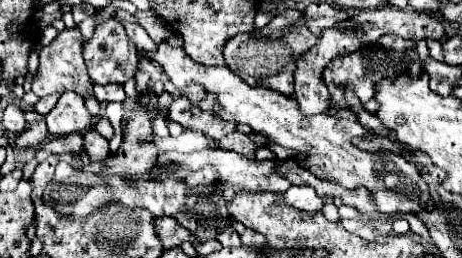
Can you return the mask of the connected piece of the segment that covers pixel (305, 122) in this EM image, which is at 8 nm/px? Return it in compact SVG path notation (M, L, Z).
M167 40L157 44L155 52L149 52L147 58L159 62L169 76L169 80L177 88L185 88L187 84L201 84L205 92L211 92L217 96L213 110L217 116L223 116L223 120L231 120L237 124L251 126L253 132L259 132L267 136L269 142L279 144L283 148L297 150L295 162L309 168L313 174L319 174L321 178L341 184L349 190L367 188L371 194L371 200L375 204L375 210L383 216L401 216L401 214L419 214L419 212L431 212L437 210L439 204L433 200L429 184L421 178L417 168L409 164L405 158L393 154L393 152L363 152L357 150L351 140L355 136L365 136L363 126L357 126L357 122L329 116L327 112L317 116L305 116L299 110L297 100L291 96L283 96L275 90L269 90L265 86L249 86L243 78L233 74L229 68L217 68L217 66L201 66L193 62L183 48L171 46Z

